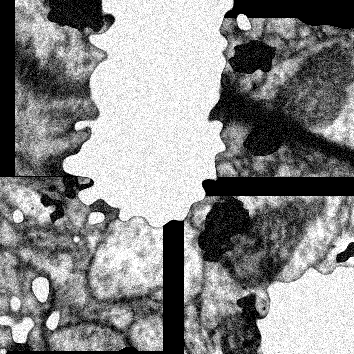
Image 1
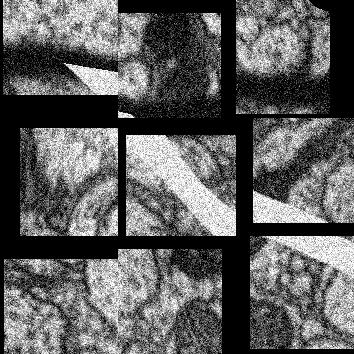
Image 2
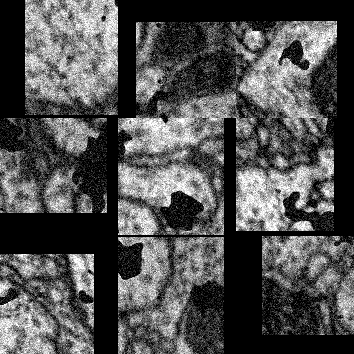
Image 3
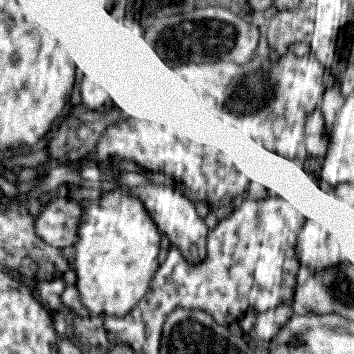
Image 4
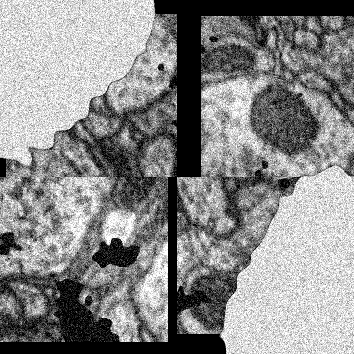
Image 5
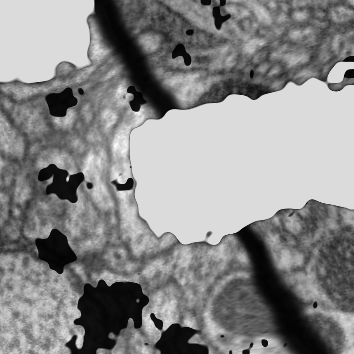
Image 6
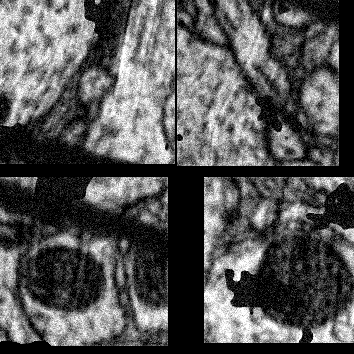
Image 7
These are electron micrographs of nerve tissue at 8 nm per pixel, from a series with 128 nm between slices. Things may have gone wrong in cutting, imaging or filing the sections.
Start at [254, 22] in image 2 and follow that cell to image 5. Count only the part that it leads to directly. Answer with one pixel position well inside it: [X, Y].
[301, 37]

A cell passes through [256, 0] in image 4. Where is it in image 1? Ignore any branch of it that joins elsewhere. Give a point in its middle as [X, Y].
[342, 128]

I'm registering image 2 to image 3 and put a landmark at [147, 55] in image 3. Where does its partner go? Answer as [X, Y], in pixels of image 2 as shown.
[125, 48]

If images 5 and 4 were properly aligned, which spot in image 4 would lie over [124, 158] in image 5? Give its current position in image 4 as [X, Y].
[88, 339]

